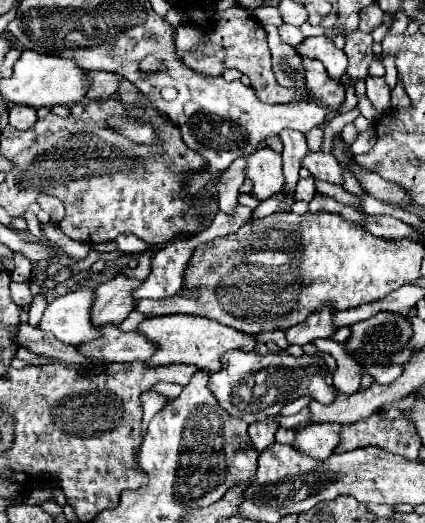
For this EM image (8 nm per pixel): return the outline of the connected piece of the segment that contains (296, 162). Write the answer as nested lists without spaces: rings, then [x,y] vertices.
[[[288,131],[282,133],[282,143],[284,143],[284,151],[282,151],[282,159],[284,159],[284,199],[280,201],[278,209],[280,211],[288,211],[292,209],[292,205],[296,203],[294,199],[294,189],[296,189],[296,183],[298,183],[298,169],[300,169],[300,159],[308,153],[308,145],[306,145],[306,137],[302,137],[302,133],[294,133],[294,131]]]

